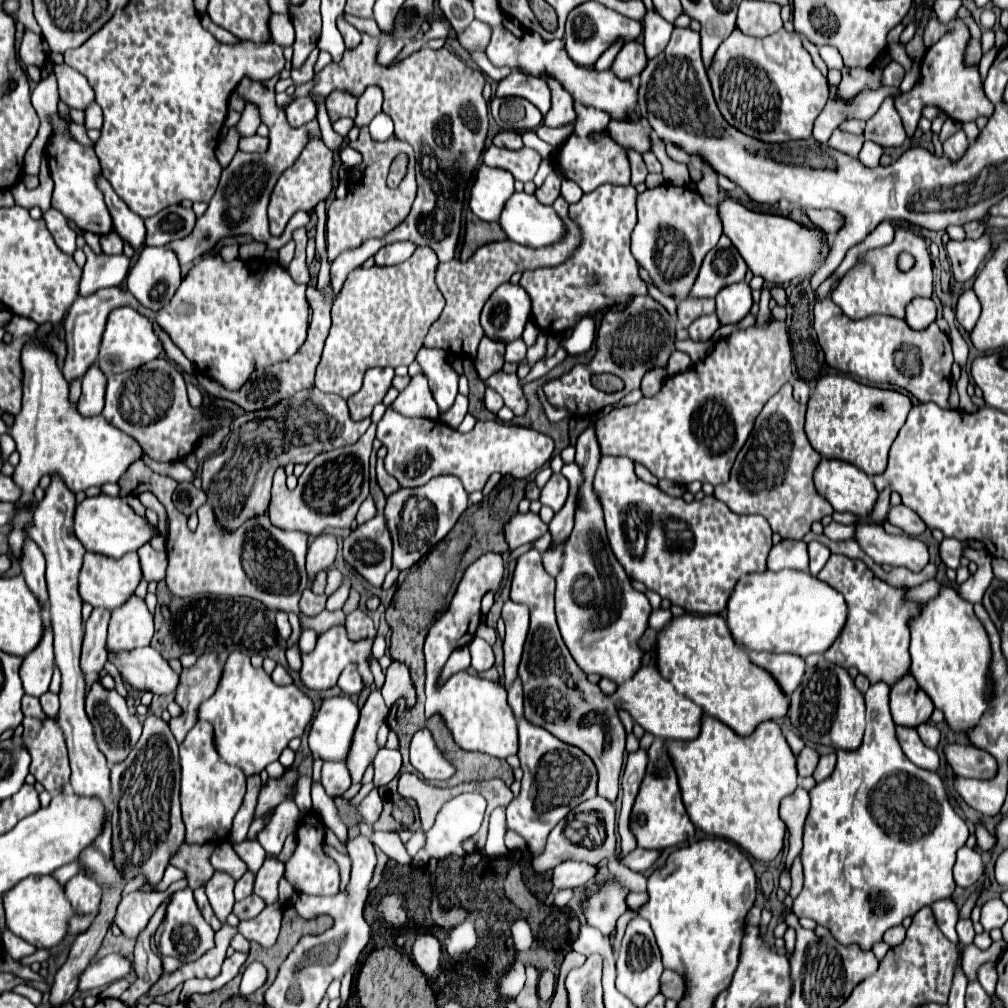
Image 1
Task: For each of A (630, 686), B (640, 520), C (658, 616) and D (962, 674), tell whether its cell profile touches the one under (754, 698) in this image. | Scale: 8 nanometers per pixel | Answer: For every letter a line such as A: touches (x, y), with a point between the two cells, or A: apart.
A: touches (678, 691)
B: touches (704, 614)
C: touches (664, 625)
D: apart

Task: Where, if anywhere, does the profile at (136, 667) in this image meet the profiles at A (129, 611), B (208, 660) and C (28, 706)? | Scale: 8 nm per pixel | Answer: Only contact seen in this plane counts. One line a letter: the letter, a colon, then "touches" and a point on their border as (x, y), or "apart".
A: touches (127, 650)
B: touches (177, 685)
C: apart

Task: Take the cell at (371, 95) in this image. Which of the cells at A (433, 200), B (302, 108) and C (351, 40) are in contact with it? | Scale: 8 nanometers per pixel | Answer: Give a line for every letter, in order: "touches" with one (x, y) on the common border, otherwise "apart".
A: touches (380, 89)
B: apart
C: apart

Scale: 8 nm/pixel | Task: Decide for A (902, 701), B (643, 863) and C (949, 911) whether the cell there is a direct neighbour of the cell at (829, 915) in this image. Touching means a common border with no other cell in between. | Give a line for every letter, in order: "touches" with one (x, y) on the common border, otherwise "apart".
A: touches (889, 706)
B: apart
C: touches (939, 899)

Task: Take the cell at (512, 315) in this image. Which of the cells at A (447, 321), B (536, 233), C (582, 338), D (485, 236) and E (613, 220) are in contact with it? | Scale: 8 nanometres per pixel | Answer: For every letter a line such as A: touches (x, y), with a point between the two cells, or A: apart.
A: touches (484, 304)
B: apart
C: apart
D: apart
E: touches (528, 297)

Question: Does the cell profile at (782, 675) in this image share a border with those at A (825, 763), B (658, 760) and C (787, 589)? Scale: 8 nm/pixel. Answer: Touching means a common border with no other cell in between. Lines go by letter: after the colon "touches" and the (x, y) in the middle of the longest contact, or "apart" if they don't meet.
A: apart
B: apart
C: touches (778, 653)

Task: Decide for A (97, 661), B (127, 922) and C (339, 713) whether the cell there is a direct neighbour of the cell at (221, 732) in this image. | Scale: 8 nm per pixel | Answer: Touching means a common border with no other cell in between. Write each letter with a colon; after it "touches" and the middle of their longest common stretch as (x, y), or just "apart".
A: apart
B: apart
C: touches (311, 719)

